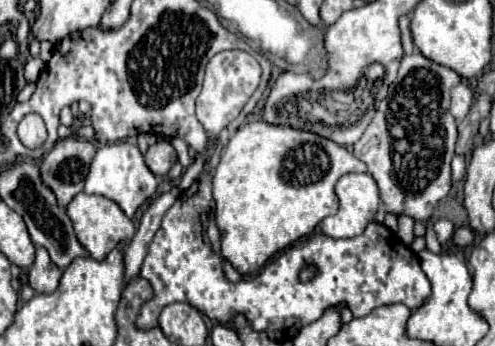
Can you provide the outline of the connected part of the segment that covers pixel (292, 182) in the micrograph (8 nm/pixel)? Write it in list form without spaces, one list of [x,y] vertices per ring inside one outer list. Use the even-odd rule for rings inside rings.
[[[252,120],[238,128],[224,148],[222,160],[214,172],[214,202],[216,202],[216,224],[220,228],[222,256],[242,274],[252,274],[276,252],[284,250],[298,238],[310,234],[326,216],[338,210],[338,196],[334,192],[336,182],[350,172],[364,172],[366,166],[346,150],[320,134],[276,126],[264,120]]]

